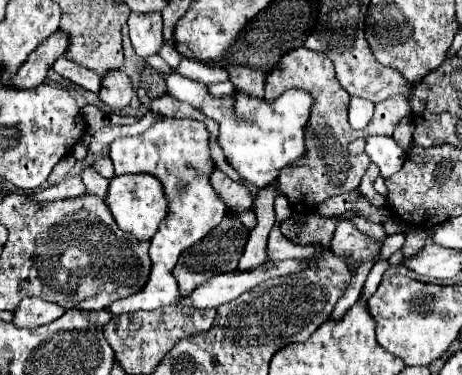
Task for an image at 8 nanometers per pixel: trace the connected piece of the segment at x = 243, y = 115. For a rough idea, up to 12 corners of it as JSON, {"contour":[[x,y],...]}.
{"contour":[[179,72],[169,96],[219,124],[227,162],[257,188],[305,158],[313,96],[215,98]]}

